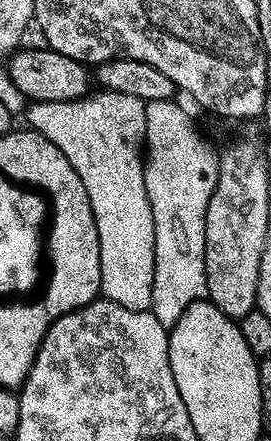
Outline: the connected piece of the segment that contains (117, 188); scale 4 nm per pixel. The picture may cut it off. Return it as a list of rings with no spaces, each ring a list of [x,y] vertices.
[[[99,89],[97,93],[71,102],[35,102],[27,105],[26,118],[30,121],[27,123],[29,129],[52,140],[52,144],[56,144],[56,148],[68,156],[68,164],[76,168],[76,176],[80,176],[84,192],[88,192],[92,216],[96,220],[96,232],[100,236],[101,297],[105,301],[120,304],[120,308],[149,310],[156,260],[156,236],[152,224],[152,208],[144,188],[146,103],[136,100],[136,96],[124,96],[124,92]]]

